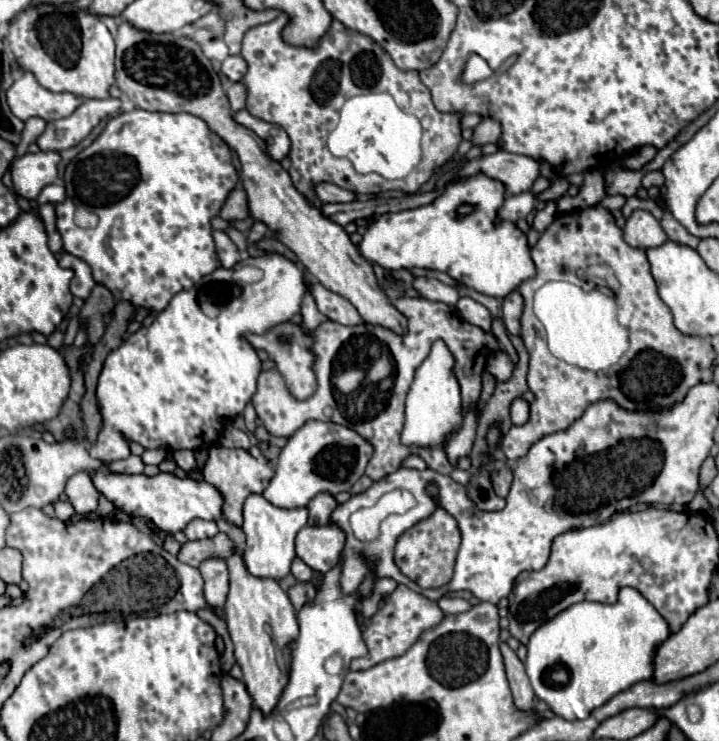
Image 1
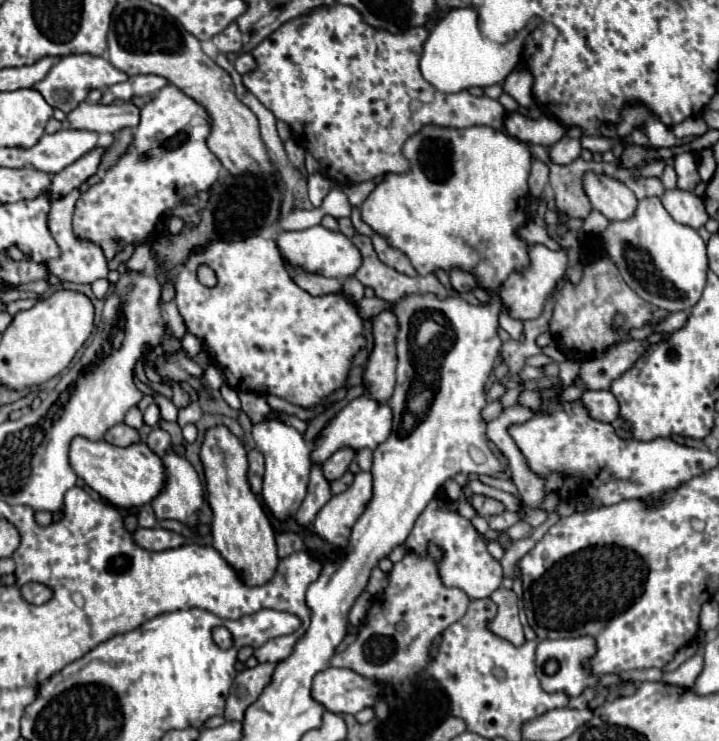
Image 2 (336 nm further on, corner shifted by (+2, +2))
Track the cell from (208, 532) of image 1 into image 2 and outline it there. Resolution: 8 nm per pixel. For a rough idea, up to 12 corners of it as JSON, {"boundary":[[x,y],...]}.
{"boundary":[[163,456],[165,486],[151,500],[159,520],[199,524],[203,486],[187,458]]}

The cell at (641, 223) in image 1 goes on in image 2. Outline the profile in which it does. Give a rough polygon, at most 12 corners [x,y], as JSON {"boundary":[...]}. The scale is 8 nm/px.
{"boundary":[[595,172],[581,182],[593,210],[607,220],[635,214],[623,182]]}

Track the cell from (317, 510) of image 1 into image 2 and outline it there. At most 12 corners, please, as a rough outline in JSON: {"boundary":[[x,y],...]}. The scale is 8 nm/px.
{"boundary":[[353,448],[339,450],[323,464],[329,482],[347,472]]}

